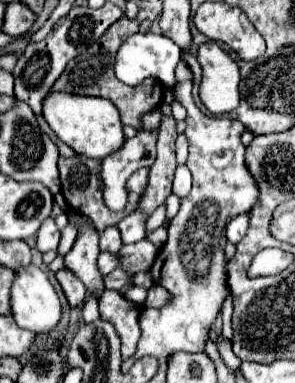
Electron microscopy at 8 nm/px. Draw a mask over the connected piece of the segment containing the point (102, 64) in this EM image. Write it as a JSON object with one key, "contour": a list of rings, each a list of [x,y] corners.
{"contour":[[[122,17],[116,23],[112,23],[106,29],[106,33],[96,43],[92,43],[92,47],[88,47],[88,51],[80,53],[76,59],[68,61],[68,67],[64,69],[60,79],[52,85],[52,91],[66,91],[66,93],[76,93],[76,95],[92,95],[92,97],[110,99],[118,107],[122,123],[140,129],[140,115],[146,111],[152,111],[154,107],[160,105],[162,85],[156,79],[146,79],[138,87],[128,87],[114,77],[116,51],[118,51],[120,43],[124,43],[124,39],[128,39],[128,35],[134,35],[134,33],[138,33],[138,21],[136,19]]]}

